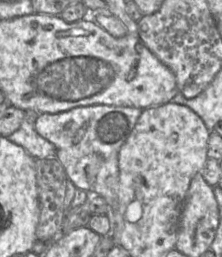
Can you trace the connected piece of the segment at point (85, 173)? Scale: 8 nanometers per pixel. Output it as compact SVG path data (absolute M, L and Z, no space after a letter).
M80 106L56 114L40 114L34 124L34 130L55 146L56 157L74 185L87 191L90 196L97 194L106 200L106 215L111 230L115 228L119 203L118 152L133 130L141 112L140 108L126 106Z

